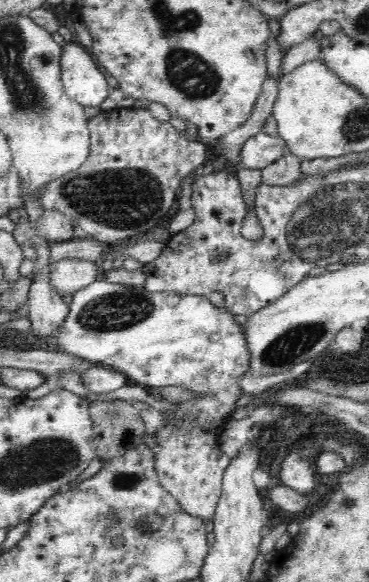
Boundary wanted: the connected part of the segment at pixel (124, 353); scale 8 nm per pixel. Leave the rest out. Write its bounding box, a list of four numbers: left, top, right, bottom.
[40,279,253,522]

